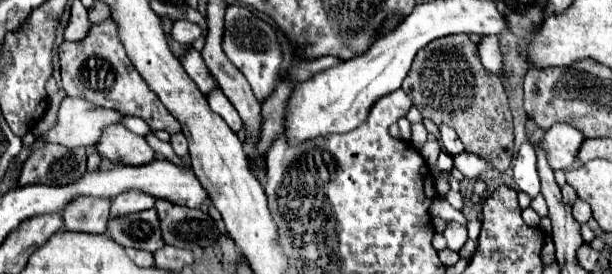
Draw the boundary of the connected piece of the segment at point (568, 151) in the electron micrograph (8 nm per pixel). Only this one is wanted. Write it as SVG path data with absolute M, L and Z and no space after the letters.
M554 123L554 127L550 127L542 139L550 167L554 171L572 167L578 161L578 151L584 139L586 137L576 127L570 127L568 123Z

